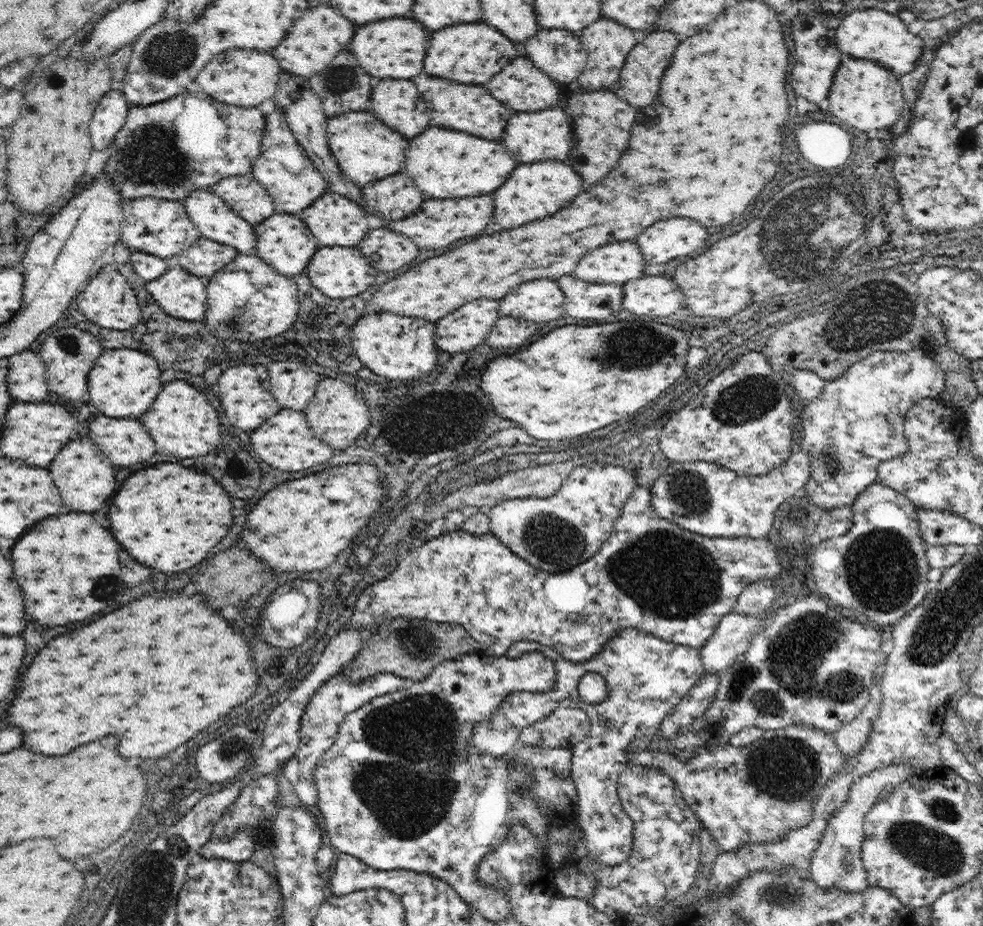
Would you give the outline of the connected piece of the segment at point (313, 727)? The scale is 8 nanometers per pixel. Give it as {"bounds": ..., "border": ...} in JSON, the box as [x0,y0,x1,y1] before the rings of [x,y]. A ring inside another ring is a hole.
{"bounds":[283,671,408,806],"border":[[[343,671],[332,676],[328,682],[324,682],[314,696],[310,698],[300,724],[300,740],[296,754],[283,766],[283,774],[292,786],[296,795],[304,806],[317,806],[318,795],[315,785],[315,774],[313,768],[316,761],[329,749],[338,734],[339,726],[345,716],[356,712],[362,705],[365,705],[373,698],[396,692],[402,686],[408,685],[408,681],[392,672],[376,673],[373,677],[366,678],[360,682],[350,682]]]}

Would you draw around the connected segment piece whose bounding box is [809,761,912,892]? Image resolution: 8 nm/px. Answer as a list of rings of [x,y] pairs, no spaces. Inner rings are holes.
[[[902,761],[890,763],[888,766],[879,766],[868,774],[856,777],[851,782],[849,797],[841,809],[838,809],[828,821],[826,830],[816,850],[812,853],[810,861],[811,877],[816,885],[822,889],[831,886],[840,887],[842,891],[858,892],[864,890],[869,884],[867,874],[861,861],[861,844],[864,838],[863,822],[871,806],[878,801],[882,792],[891,793],[895,786],[912,775],[912,764]]]

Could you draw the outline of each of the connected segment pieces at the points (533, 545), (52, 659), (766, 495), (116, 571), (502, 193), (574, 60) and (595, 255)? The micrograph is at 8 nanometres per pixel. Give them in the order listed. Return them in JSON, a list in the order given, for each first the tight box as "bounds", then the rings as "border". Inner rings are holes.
[{"bounds":[489,464,639,573],"border":[[[586,464],[582,468],[576,468],[568,478],[566,482],[562,484],[557,494],[550,497],[528,497],[528,498],[515,498],[512,500],[503,500],[498,504],[495,504],[489,514],[489,532],[496,537],[496,539],[502,541],[502,544],[506,545],[509,550],[516,554],[519,558],[526,560],[530,565],[540,567],[549,573],[564,573],[568,570],[574,569],[580,564],[583,564],[588,558],[594,557],[594,554],[598,553],[600,548],[605,547],[605,543],[609,540],[611,535],[614,533],[614,525],[616,519],[620,516],[622,508],[626,504],[626,500],[632,496],[634,490],[639,488],[639,479],[635,478],[634,475],[622,468],[622,466],[608,466],[608,464]]]},{"bounds":[8,592,256,758],"border":[[[152,592],[140,600],[134,600],[126,606],[122,606],[120,610],[114,610],[112,614],[106,614],[104,618],[74,630],[70,634],[62,634],[56,636],[52,642],[48,642],[38,656],[32,660],[32,664],[28,666],[24,678],[22,678],[22,688],[16,694],[16,698],[12,700],[10,708],[8,708],[8,722],[10,726],[16,726],[22,730],[24,734],[24,746],[30,748],[36,754],[44,754],[44,756],[62,756],[68,754],[70,750],[74,750],[76,746],[94,742],[98,738],[104,736],[118,736],[118,752],[124,758],[160,758],[166,756],[168,752],[172,752],[174,748],[178,748],[180,744],[184,744],[186,740],[190,740],[192,736],[196,736],[202,728],[206,728],[208,724],[212,724],[216,718],[224,716],[228,710],[232,710],[234,706],[242,704],[246,698],[250,698],[256,690],[256,674],[252,668],[252,660],[248,656],[248,642],[242,638],[242,632],[236,632],[232,624],[228,624],[218,612],[210,610],[204,602],[200,594],[190,596],[180,596],[176,592],[168,594],[168,592]]]},{"bounds":[651,450,810,538],"border":[[[798,450],[788,461],[768,474],[738,477],[716,462],[674,462],[655,480],[651,490],[651,505],[658,515],[679,527],[704,537],[764,538],[778,508],[790,497],[801,494],[810,480],[808,455]]]},{"bounds":[12,512,124,626],"border":[[[70,512],[38,522],[12,548],[12,566],[24,592],[26,612],[46,626],[64,626],[100,612],[106,614],[124,594],[118,542],[94,522],[92,514]]]},{"bounds":[494,162,582,228],"border":[[[562,162],[520,164],[514,168],[512,176],[504,182],[504,186],[494,192],[494,204],[496,204],[494,218],[502,228],[516,228],[526,222],[554,214],[556,210],[572,202],[580,190],[582,190],[582,180],[568,164]]]},{"bounds":[526,30,586,82],"border":[[[540,30],[526,44],[530,60],[552,80],[572,82],[586,66],[586,50],[568,30]]]},{"bounds":[576,240,646,284],"border":[[[636,240],[600,245],[586,253],[578,266],[576,278],[586,282],[624,284],[642,276],[646,262]]]}]

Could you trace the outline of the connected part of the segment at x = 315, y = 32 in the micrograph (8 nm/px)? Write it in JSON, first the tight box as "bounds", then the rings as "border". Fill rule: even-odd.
{"bounds":[274,6,354,78],"border":[[[330,6],[308,8],[304,16],[294,22],[294,26],[290,28],[290,34],[286,34],[280,46],[274,48],[274,56],[282,70],[302,78],[310,78],[314,74],[320,74],[324,68],[328,68],[330,62],[342,50],[348,48],[352,36],[354,36],[354,26],[344,16],[340,16],[334,8]]]}

